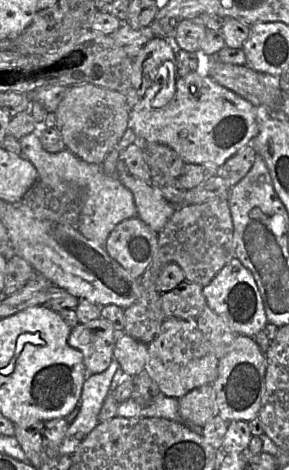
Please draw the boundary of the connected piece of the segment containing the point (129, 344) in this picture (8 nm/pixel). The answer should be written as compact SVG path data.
M117 332L118 337L114 348L114 358L120 369L134 377L146 368L148 359L148 344L136 341L124 332Z

